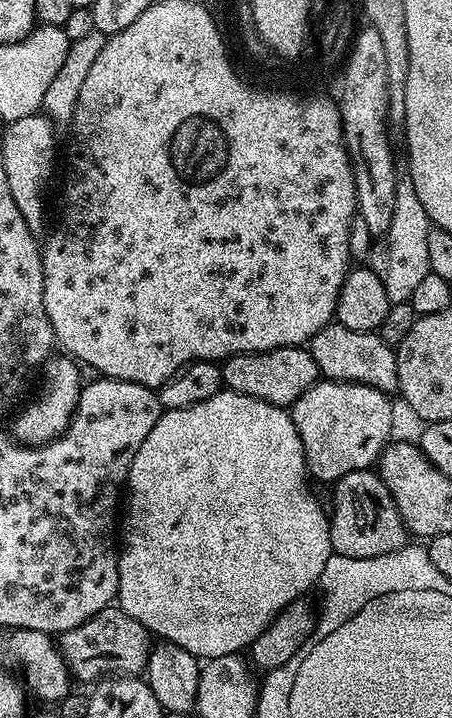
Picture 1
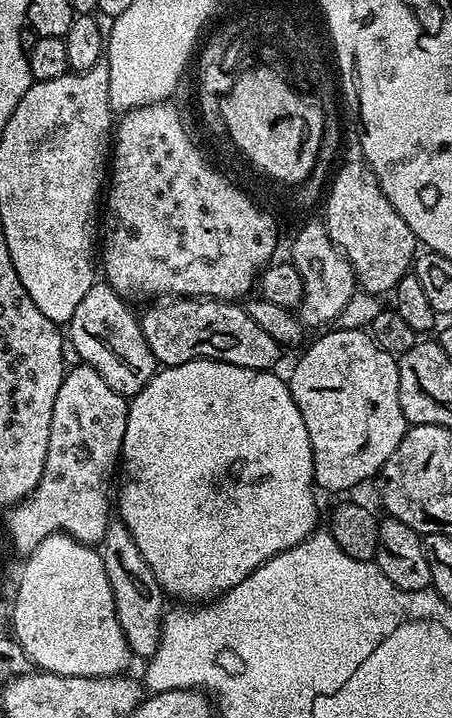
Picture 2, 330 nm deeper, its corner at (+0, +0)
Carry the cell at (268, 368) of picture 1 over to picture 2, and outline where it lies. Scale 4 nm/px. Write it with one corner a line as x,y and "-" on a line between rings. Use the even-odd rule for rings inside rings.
160,298
155,302
149,303
148,306
149,308
144,313
142,311
139,313
138,319
142,334
146,338
146,346
150,346
157,365
173,368
174,366
182,366
191,360
221,360
222,362
230,362
230,366
246,366
250,370
272,370
277,367
275,364
280,352
282,352
281,345
276,344
274,338
270,338
270,334
266,334
266,330
262,330
262,326
258,326
258,322
254,322
254,318
250,318
247,307
241,306
239,303
230,300
210,300
207,298

